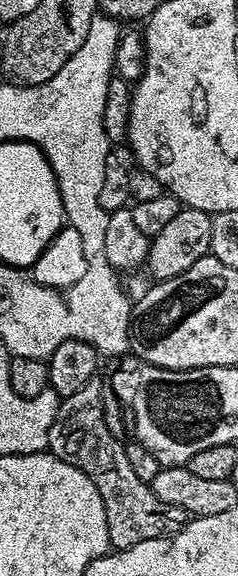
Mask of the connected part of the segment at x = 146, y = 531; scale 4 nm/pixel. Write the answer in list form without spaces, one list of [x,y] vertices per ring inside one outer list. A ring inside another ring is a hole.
[[[101,382],[84,385],[84,389],[65,396],[59,402],[52,429],[48,433],[48,451],[60,457],[60,461],[76,465],[76,469],[80,469],[96,485],[104,501],[104,517],[108,521],[111,548],[123,551],[132,549],[132,545],[140,545],[140,541],[173,535],[192,518],[189,511],[164,505],[164,501],[152,493],[149,483],[136,477],[132,465],[128,465],[128,453],[123,440],[108,433],[108,425],[104,421]]]

